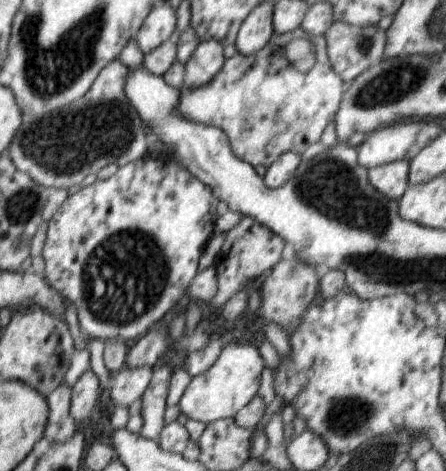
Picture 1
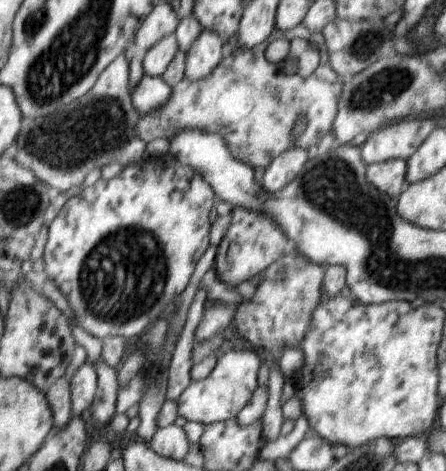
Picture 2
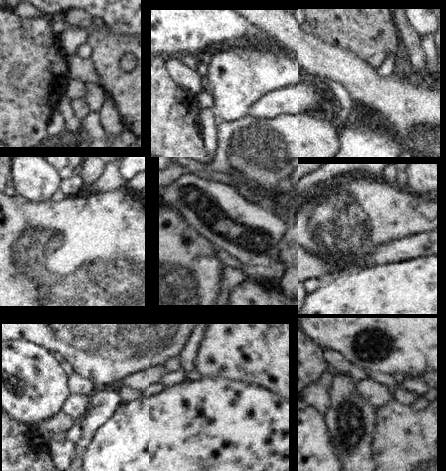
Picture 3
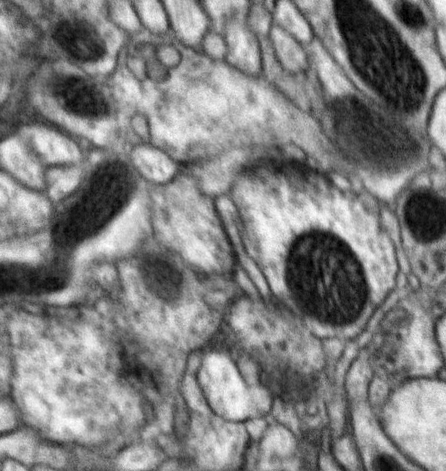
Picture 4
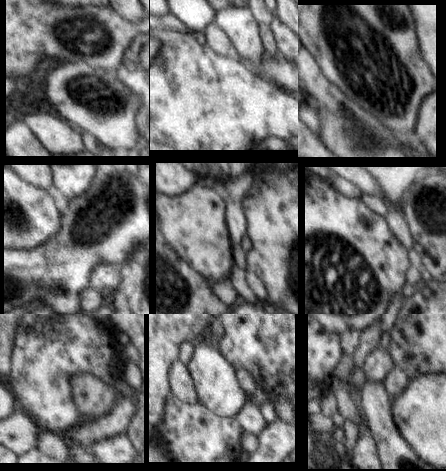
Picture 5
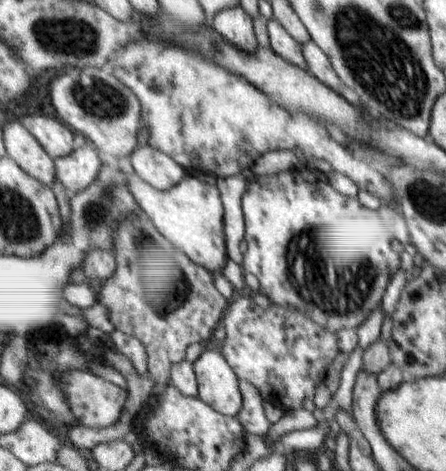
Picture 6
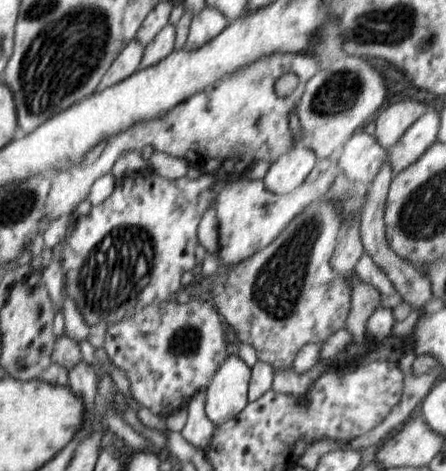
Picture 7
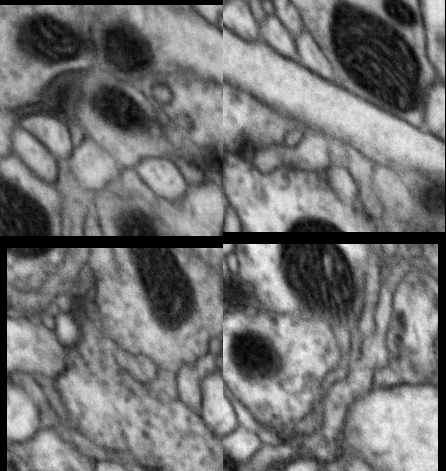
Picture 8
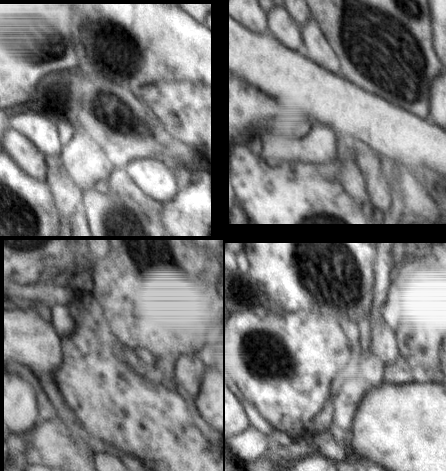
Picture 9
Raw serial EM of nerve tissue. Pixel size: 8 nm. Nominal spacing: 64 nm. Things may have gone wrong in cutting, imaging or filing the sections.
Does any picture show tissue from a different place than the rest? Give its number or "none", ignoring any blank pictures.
3

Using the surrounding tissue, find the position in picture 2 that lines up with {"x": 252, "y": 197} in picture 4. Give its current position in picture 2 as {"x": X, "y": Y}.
{"x": 195, "y": 196}

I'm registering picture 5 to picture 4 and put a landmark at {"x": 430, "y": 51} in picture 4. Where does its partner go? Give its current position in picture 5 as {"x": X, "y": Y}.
{"x": 415, "y": 56}

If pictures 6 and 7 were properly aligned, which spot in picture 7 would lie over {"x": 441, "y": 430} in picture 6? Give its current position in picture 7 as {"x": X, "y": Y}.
{"x": 6, "y": 431}

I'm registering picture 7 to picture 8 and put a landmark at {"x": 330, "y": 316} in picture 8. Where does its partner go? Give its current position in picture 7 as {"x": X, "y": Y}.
{"x": 108, "y": 307}

